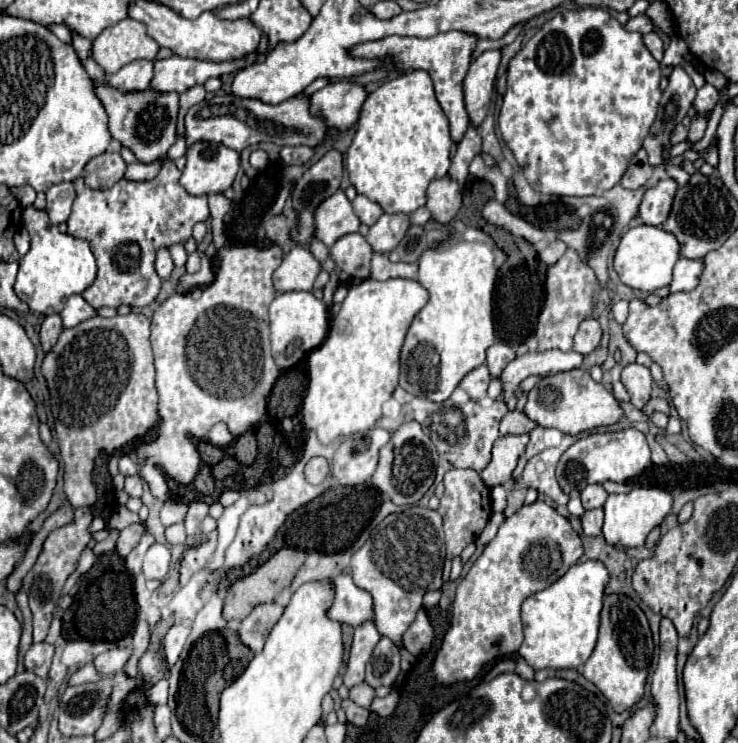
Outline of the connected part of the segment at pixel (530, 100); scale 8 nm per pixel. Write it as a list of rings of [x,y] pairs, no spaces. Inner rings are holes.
[[[577,8],[577,10],[563,10],[557,12],[551,20],[547,20],[541,30],[515,54],[515,58],[509,62],[507,72],[507,92],[503,96],[503,106],[497,119],[497,125],[503,140],[513,150],[517,164],[523,168],[525,178],[529,184],[541,192],[541,194],[555,194],[555,196],[599,196],[605,190],[613,188],[625,174],[631,158],[637,154],[637,150],[643,146],[645,136],[649,134],[649,128],[655,120],[657,106],[661,100],[661,68],[659,62],[651,56],[651,52],[643,46],[639,32],[627,32],[609,12],[601,8]]]

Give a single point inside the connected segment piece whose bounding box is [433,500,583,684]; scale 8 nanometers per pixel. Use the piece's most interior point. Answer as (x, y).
(536, 546)

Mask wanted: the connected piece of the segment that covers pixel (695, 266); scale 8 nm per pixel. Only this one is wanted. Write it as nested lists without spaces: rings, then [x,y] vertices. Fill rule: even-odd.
[[[679,258],[673,268],[673,280],[669,284],[669,292],[687,292],[693,290],[699,282],[703,270],[703,260],[687,260]]]

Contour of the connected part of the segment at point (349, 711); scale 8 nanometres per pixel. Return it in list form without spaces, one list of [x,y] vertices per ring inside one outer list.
[[[345,698],[345,700],[341,702],[341,708],[345,710],[349,724],[353,724],[353,726],[365,726],[365,724],[367,724],[367,720],[369,720],[369,710],[367,710],[367,708],[357,706],[357,704],[355,704],[353,700],[349,700],[349,698]]]

